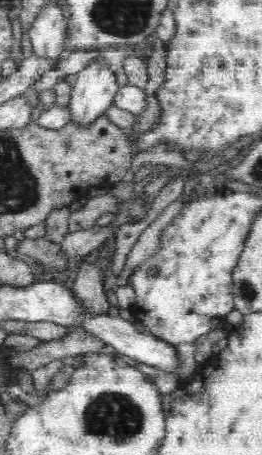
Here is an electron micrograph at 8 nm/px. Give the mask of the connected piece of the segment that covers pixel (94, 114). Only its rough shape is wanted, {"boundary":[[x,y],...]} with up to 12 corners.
{"boundary":[[106,55],[75,73],[69,121],[88,127],[121,87]]}

